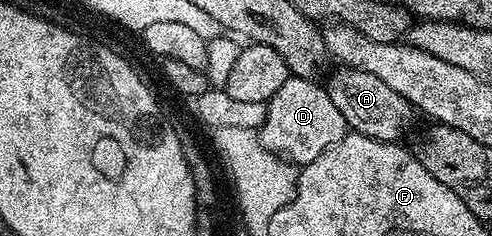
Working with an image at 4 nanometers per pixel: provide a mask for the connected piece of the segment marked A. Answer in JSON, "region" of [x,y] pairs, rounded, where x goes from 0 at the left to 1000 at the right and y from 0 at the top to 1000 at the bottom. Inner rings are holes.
{"region":[[[689,288],[689,301],[661,347],[661,377],[669,424],[677,424],[685,475],[701,492],[707,538],[720,564],[740,568],[758,593],[809,606],[811,585],[827,551],[827,513],[839,487],[839,453],[831,424],[803,390],[783,356],[772,326],[756,309],[726,301],[707,288]]]}

